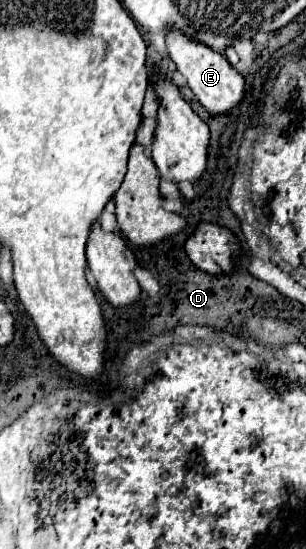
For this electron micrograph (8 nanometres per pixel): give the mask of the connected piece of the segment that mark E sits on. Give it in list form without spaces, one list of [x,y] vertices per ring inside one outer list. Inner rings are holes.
[[[179,29],[167,31],[165,45],[167,45],[171,61],[177,65],[177,71],[187,79],[189,89],[195,93],[195,97],[207,111],[225,113],[241,101],[245,91],[245,79],[229,65],[229,61],[221,53],[209,49],[205,43],[197,39],[185,37],[185,33],[181,33]]]

